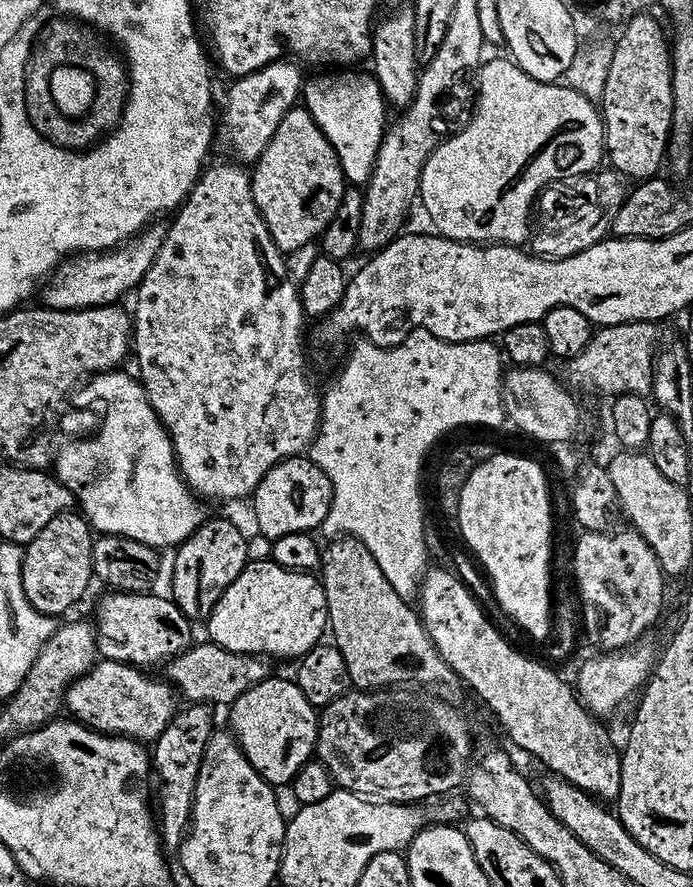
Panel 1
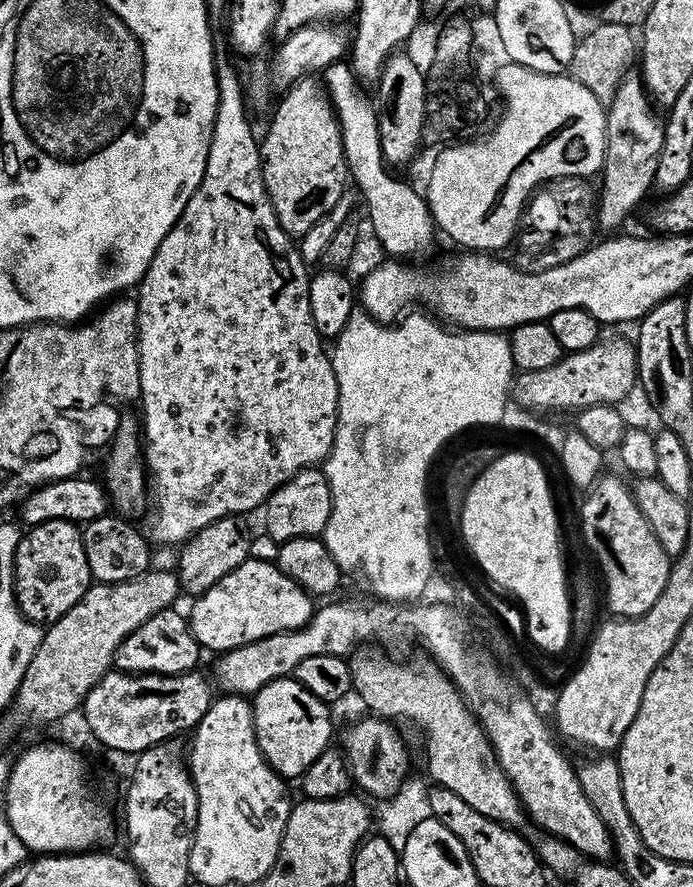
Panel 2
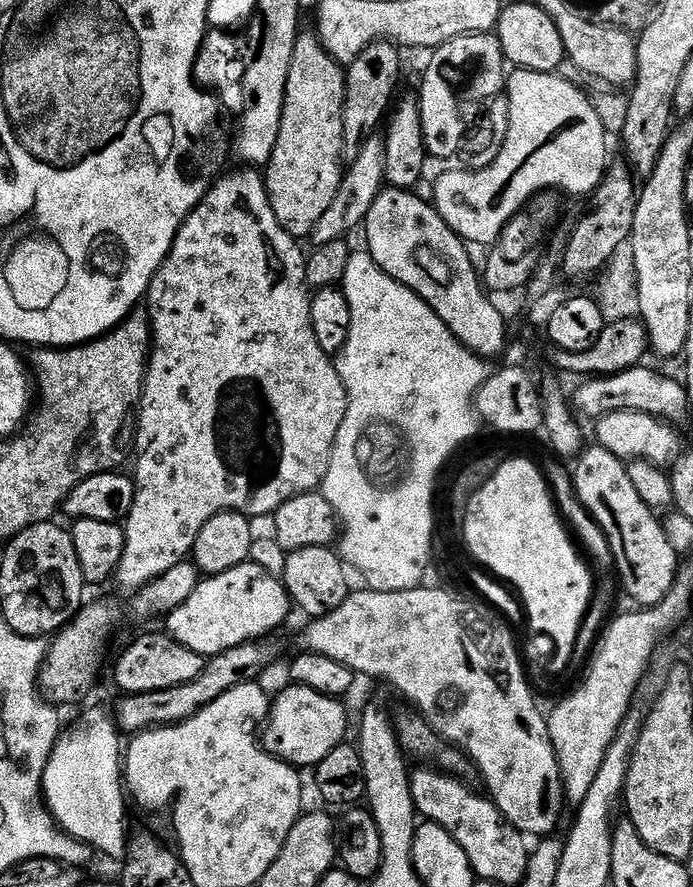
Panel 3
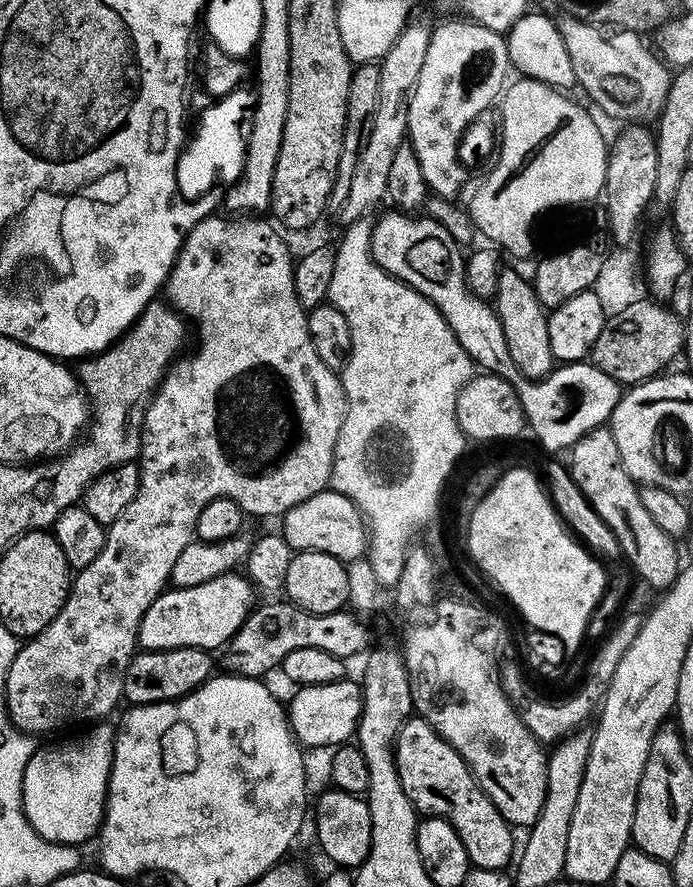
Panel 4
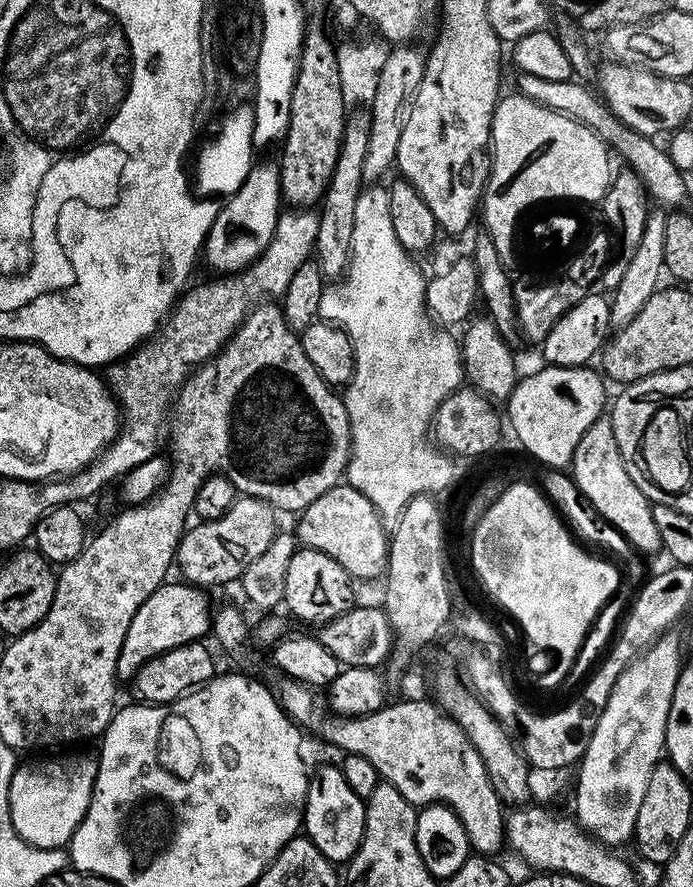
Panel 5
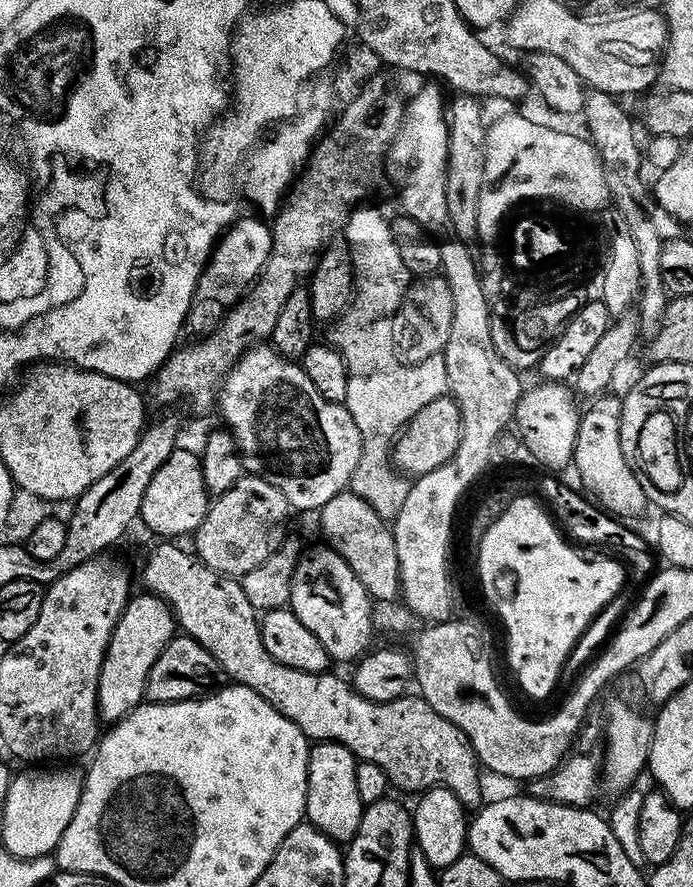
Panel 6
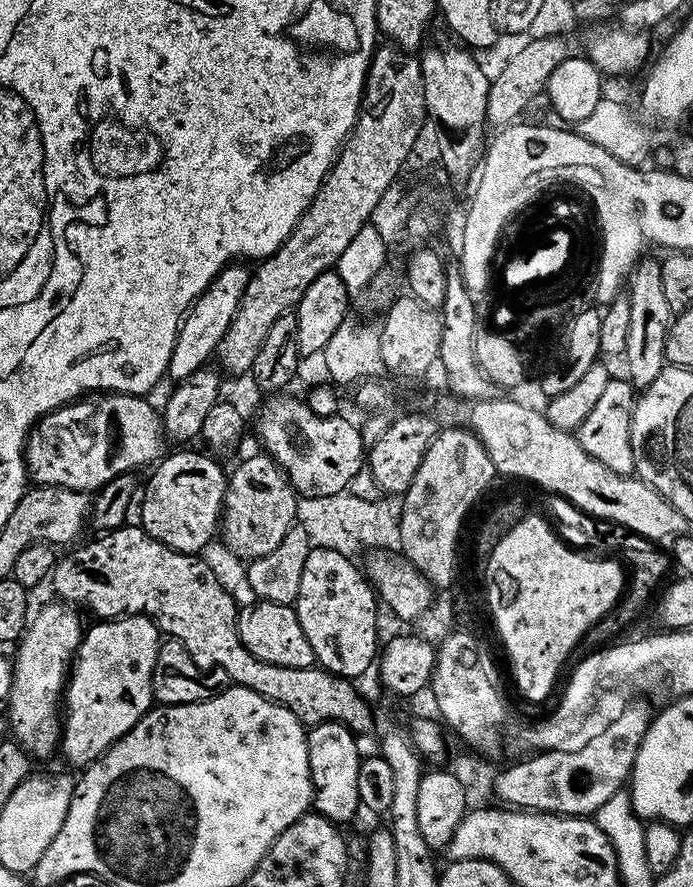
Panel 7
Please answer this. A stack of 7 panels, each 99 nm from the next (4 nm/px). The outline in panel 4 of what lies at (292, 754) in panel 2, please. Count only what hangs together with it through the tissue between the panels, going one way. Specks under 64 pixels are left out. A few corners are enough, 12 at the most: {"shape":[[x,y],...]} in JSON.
{"shape":[[345,678],[300,686],[288,725],[305,749],[355,737],[364,699]]}

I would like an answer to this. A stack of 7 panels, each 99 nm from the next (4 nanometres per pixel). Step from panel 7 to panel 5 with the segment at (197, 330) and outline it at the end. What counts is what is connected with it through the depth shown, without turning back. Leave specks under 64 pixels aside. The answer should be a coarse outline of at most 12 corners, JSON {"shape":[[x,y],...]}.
{"shape":[[257,163],[219,205],[203,255],[249,268],[274,238],[280,165]]}

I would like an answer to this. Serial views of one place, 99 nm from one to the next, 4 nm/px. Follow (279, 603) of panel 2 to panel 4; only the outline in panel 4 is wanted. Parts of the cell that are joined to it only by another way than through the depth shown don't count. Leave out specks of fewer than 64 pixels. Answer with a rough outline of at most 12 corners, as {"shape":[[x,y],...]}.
{"shape":[[235,571],[169,587],[139,647],[223,649],[252,611]]}

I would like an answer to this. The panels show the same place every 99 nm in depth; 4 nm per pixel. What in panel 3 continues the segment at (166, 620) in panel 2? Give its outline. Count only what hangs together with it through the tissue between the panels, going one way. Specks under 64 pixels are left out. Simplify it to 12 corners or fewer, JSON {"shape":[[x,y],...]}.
{"shape":[[167,631],[144,632],[120,652],[121,693],[190,682],[205,657]]}

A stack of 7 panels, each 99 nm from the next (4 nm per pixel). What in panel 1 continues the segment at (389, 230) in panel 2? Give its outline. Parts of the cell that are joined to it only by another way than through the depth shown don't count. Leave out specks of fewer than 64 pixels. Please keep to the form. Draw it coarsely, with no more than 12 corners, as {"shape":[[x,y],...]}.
{"shape":[[324,70],[302,104],[349,185],[372,177],[386,101],[371,71]]}

